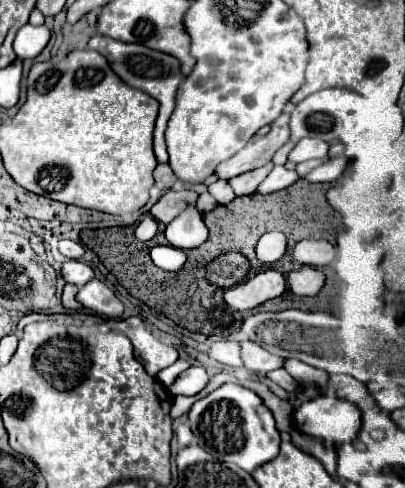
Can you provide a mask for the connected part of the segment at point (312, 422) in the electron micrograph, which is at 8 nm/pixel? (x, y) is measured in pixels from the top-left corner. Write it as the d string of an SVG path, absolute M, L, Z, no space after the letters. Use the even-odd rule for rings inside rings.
M322 394L314 400L304 402L294 410L294 422L300 432L330 440L334 444L346 444L360 432L360 410L336 398L334 394Z

